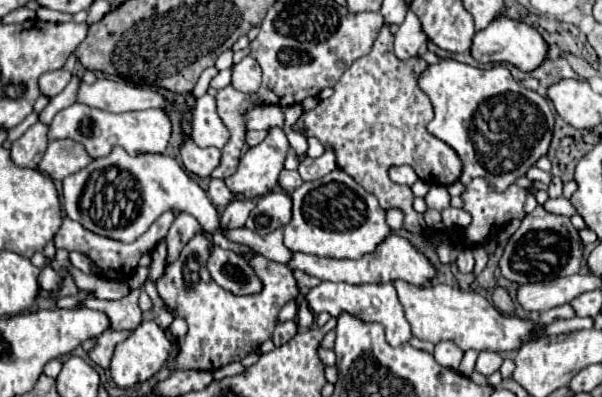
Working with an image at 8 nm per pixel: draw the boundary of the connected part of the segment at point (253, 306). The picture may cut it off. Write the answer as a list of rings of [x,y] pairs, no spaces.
[[[203,231],[195,233],[191,241],[183,247],[177,263],[171,263],[163,277],[157,281],[159,297],[165,303],[173,303],[173,307],[181,307],[181,315],[189,325],[189,333],[179,339],[179,355],[169,359],[167,367],[171,369],[199,369],[199,371],[215,371],[233,361],[241,361],[245,355],[259,349],[259,345],[271,339],[277,315],[281,307],[297,299],[299,291],[295,285],[295,277],[289,267],[267,261],[261,255],[255,255],[249,263],[257,275],[261,275],[263,291],[249,297],[229,295],[223,287],[213,283],[207,271],[207,259],[211,255],[213,243],[205,237]]]

